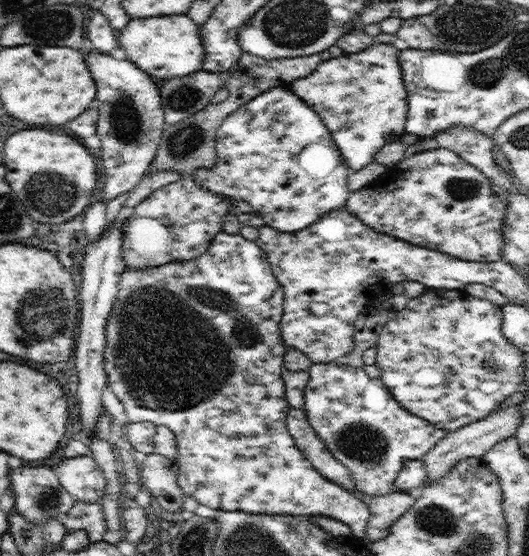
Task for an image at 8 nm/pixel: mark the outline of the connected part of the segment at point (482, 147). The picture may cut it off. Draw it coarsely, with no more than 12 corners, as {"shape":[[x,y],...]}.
{"shape":[[453,126],[422,138],[406,156],[443,147],[482,171],[493,185],[513,189],[513,180],[494,158],[494,140]]}

